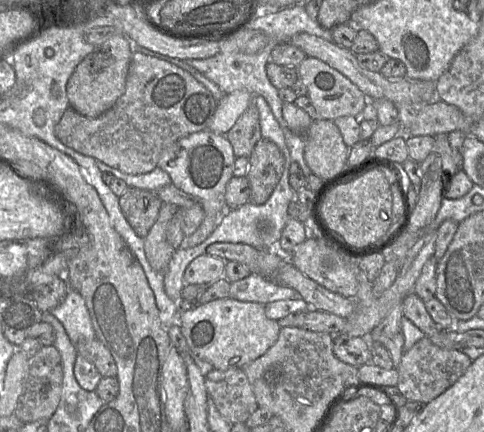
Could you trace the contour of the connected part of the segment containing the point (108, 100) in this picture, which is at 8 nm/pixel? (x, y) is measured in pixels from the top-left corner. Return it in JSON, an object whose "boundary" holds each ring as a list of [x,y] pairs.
{"boundary":[[[114,34],[95,46],[94,51],[78,64],[67,82],[69,107],[90,119],[112,108],[125,92],[131,58],[130,40],[124,34]]]}

